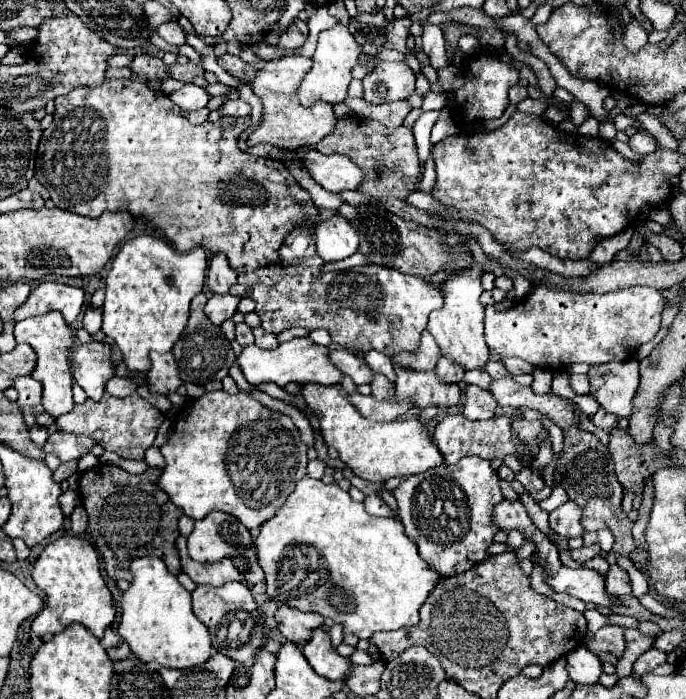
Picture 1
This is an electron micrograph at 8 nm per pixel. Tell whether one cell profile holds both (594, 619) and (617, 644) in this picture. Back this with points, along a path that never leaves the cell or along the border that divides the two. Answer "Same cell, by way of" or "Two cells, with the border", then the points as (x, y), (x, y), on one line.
Two cells, with the border (588, 635), (596, 633), (596, 631), (598, 631), (599, 628), (602, 628), (606, 623)

